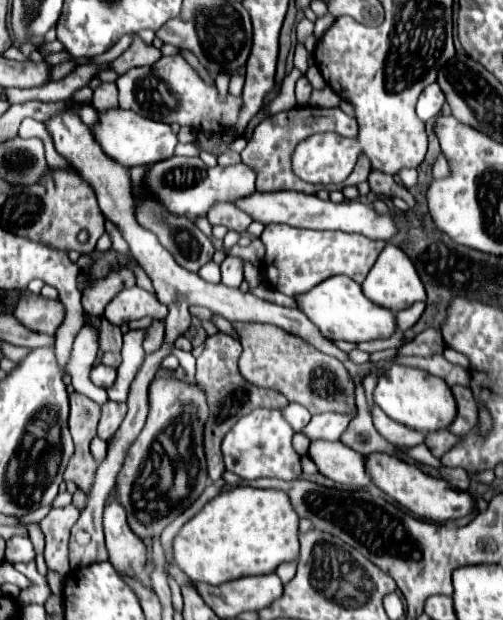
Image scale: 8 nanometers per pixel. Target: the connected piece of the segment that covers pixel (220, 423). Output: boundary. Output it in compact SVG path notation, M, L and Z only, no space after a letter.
M218 332L207 337L205 345L207 345L205 351L197 357L197 361L203 363L203 377L201 377L199 387L203 389L203 393L207 397L207 405L209 405L209 421L205 421L203 445L205 445L209 479L217 481L217 479L221 479L221 475L225 471L225 463L221 457L221 441L223 441L225 433L239 421L239 417L247 415L255 407L269 407L269 409L287 407L289 401L283 393L277 393L273 389L261 389L261 387L245 381L245 377L241 377L241 373L237 369L237 359L241 355L241 343L237 339L233 339L231 335L223 332Z

